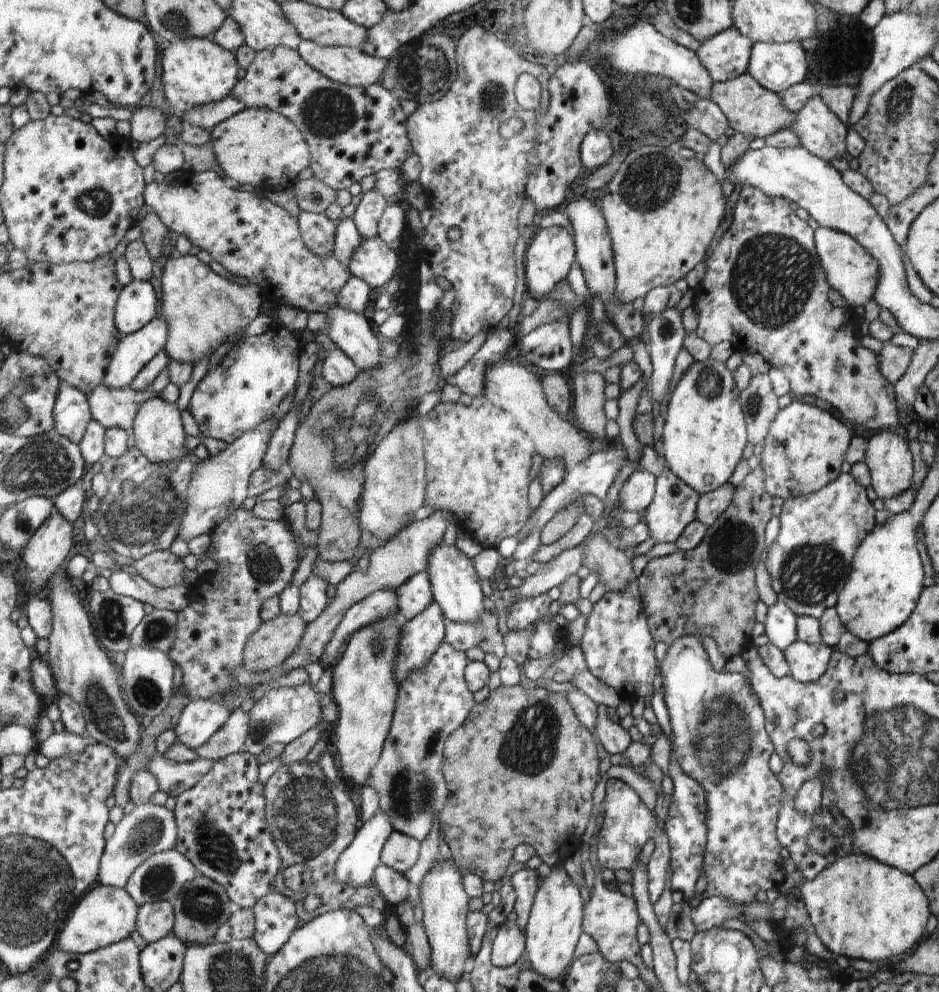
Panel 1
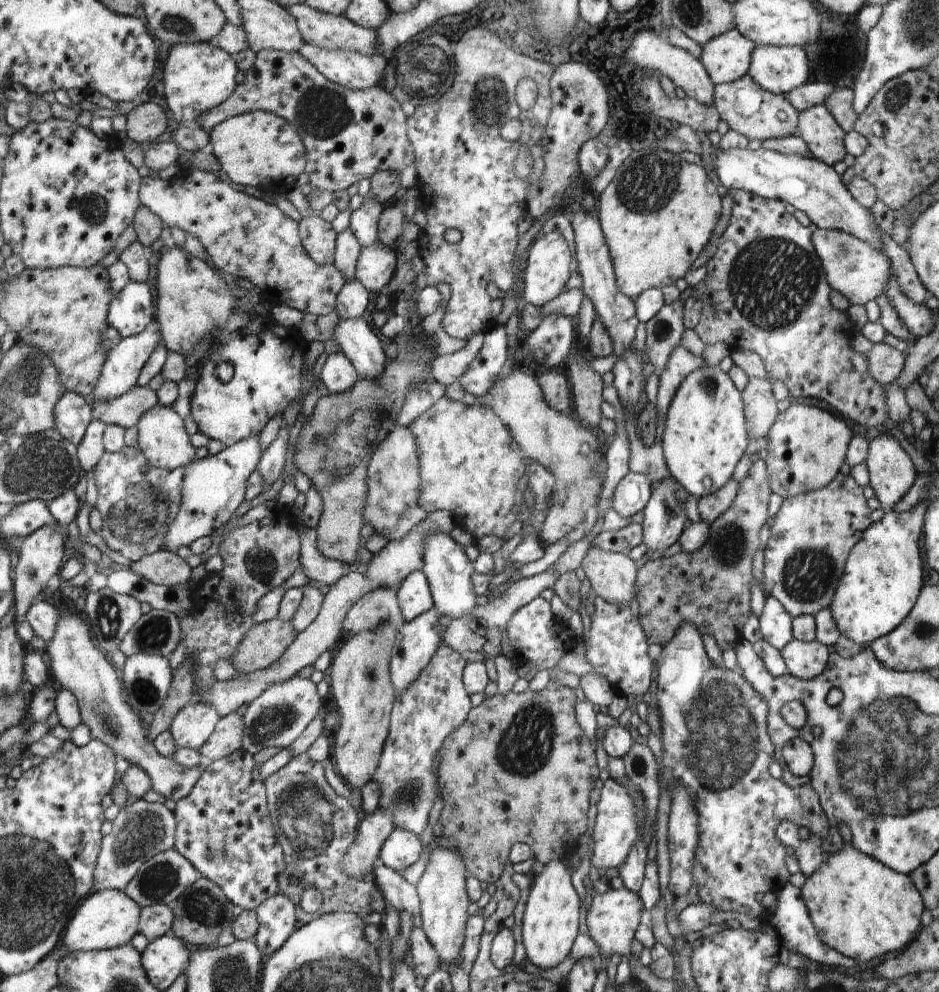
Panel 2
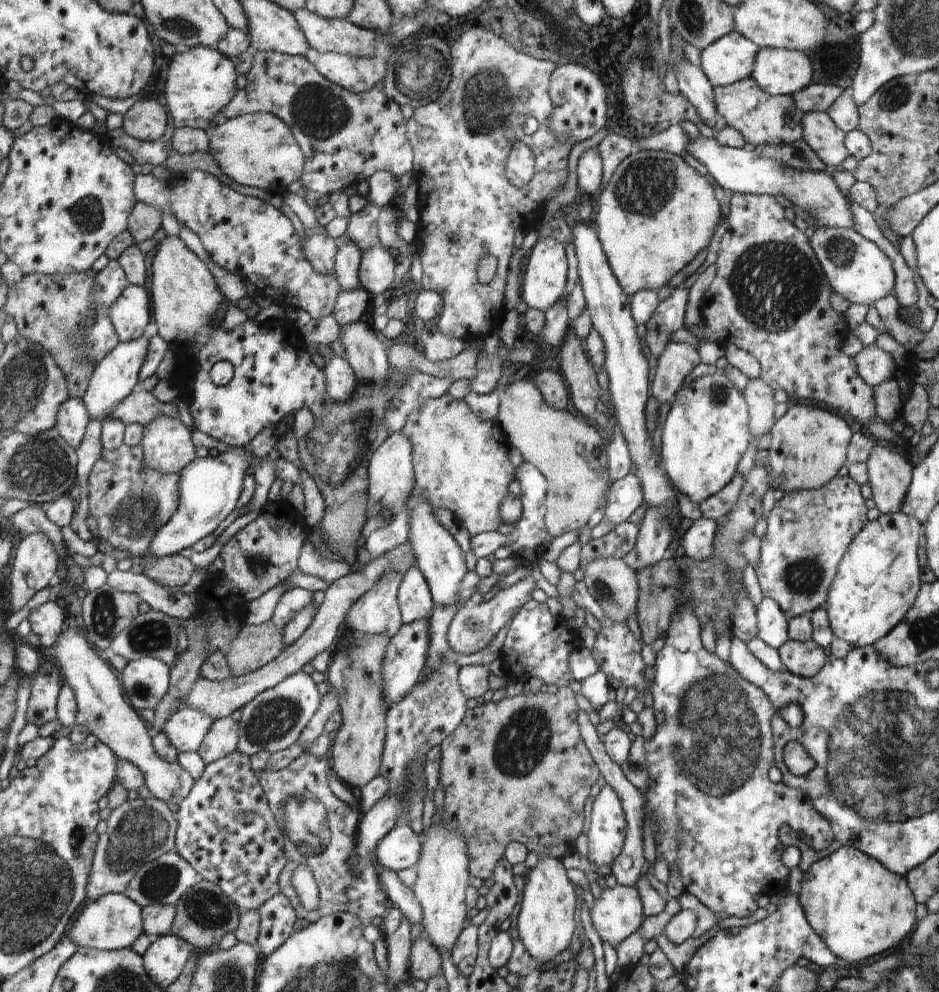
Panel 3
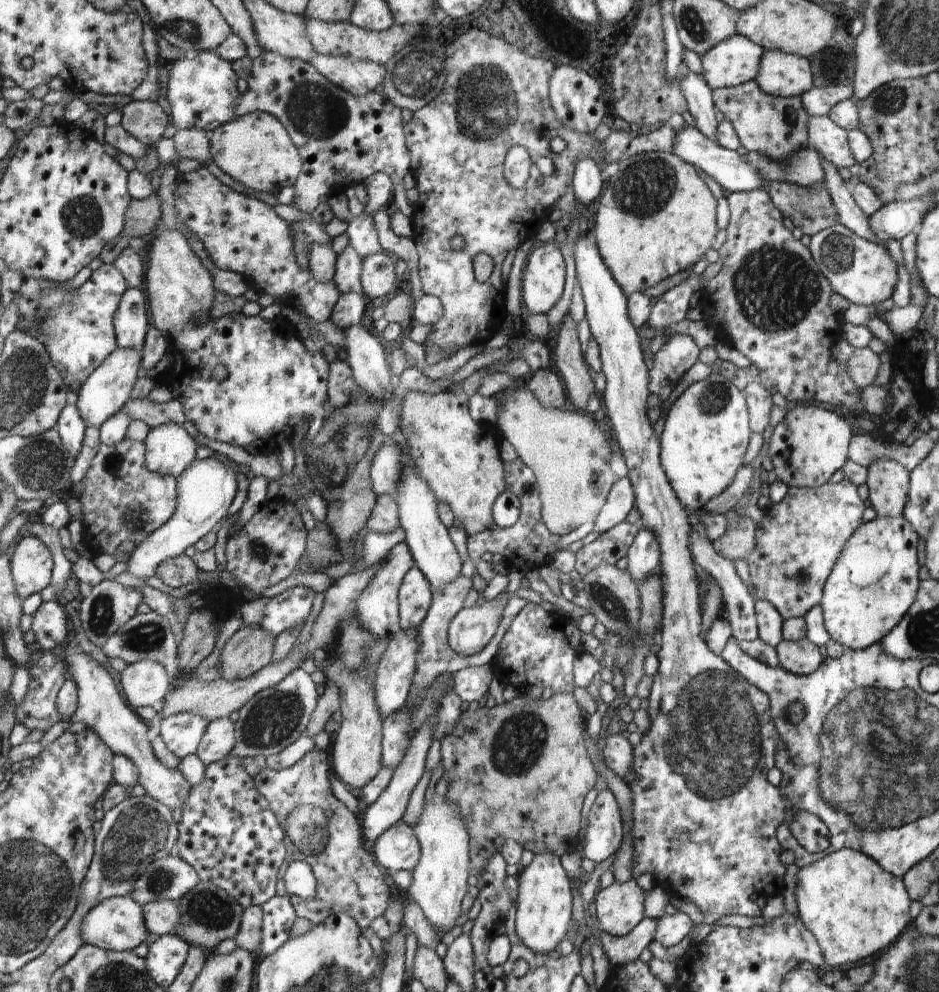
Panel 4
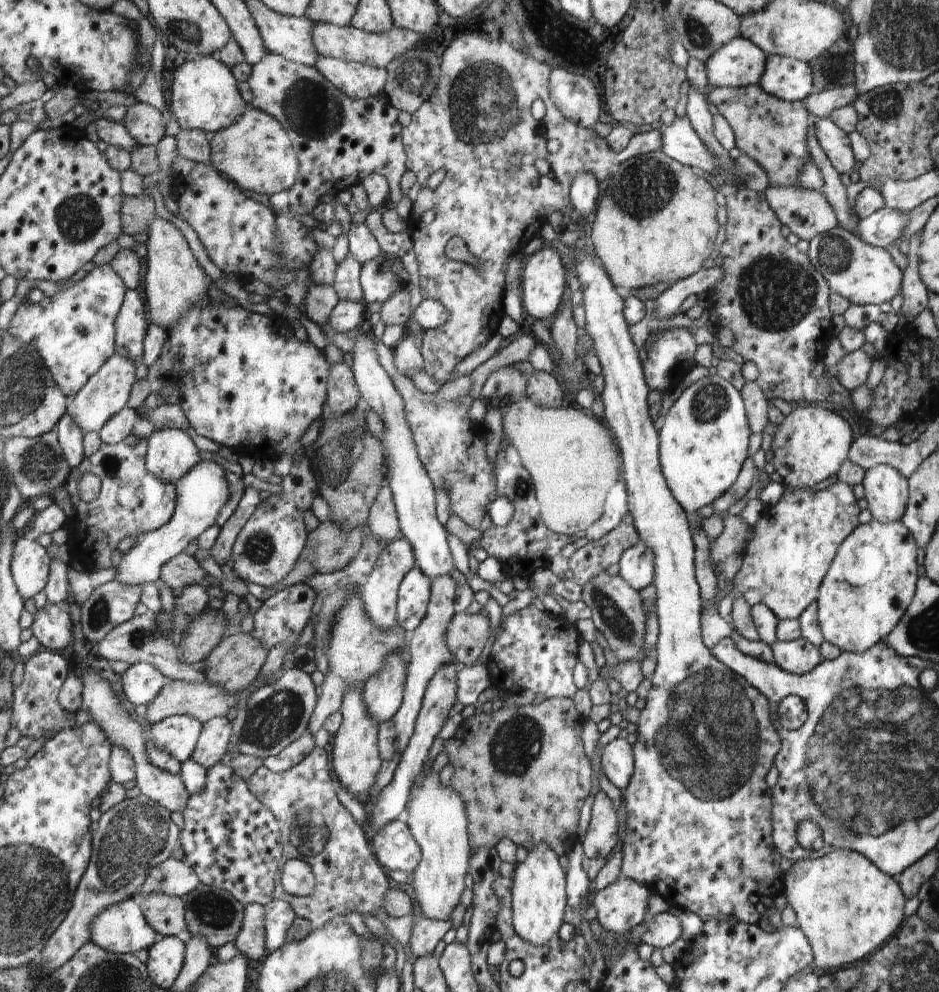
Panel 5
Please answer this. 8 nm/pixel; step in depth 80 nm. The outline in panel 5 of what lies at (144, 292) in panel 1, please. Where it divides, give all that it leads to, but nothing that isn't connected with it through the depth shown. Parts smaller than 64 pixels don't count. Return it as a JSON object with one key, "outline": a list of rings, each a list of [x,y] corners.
{"outline":[[[135,289],[126,294],[125,305],[117,315],[116,350],[117,354],[128,355],[138,364],[142,357],[142,338],[146,338],[146,318],[144,302]]]}

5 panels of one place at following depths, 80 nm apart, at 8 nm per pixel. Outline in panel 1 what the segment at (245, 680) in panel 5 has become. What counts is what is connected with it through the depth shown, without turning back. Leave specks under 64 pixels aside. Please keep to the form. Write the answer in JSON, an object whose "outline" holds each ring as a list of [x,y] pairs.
{"outline":[[[280,614],[263,623],[247,645],[243,668],[248,671],[270,671],[281,667],[301,646],[308,628],[300,614]]]}

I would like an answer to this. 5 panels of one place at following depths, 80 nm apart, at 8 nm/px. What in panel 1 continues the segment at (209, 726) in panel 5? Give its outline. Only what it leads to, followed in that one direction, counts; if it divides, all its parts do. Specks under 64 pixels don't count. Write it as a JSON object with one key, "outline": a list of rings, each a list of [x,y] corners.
{"outline":[[[241,709],[232,711],[225,726],[213,735],[209,742],[201,748],[196,748],[198,759],[209,759],[214,762],[220,761],[230,754],[243,750],[250,730],[250,712]]]}

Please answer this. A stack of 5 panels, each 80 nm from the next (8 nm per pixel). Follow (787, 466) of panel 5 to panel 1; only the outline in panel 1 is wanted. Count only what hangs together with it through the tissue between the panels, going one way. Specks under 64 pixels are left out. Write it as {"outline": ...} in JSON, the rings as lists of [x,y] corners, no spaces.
{"outline":[[[791,401],[788,406],[778,410],[776,418],[770,424],[768,435],[761,443],[763,450],[759,456],[759,463],[764,472],[763,482],[766,492],[771,498],[779,497],[784,501],[789,500],[790,497],[818,492],[841,474],[841,467],[845,462],[845,455],[852,438],[851,430],[848,430],[843,422],[834,418],[832,414],[805,402]]]}

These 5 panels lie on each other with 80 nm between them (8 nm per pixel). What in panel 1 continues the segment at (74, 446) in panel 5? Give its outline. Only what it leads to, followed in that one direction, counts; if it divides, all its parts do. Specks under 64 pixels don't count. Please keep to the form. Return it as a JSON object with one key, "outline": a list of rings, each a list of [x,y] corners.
{"outline":[[[59,382],[57,400],[53,410],[54,432],[79,445],[88,424],[93,420],[87,397],[74,386]]]}

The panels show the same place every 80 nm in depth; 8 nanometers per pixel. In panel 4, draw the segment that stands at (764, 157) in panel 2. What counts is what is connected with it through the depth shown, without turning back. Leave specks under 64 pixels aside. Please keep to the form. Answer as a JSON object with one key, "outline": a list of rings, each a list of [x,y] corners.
{"outline":[[[686,126],[682,130],[676,131],[674,136],[674,148],[672,153],[676,154],[680,160],[688,162],[700,170],[703,170],[710,178],[713,178],[724,190],[730,192],[752,192],[752,190],[767,189],[770,186],[770,180],[766,180],[754,166],[746,160],[746,154],[740,154],[734,150],[727,150],[706,138],[700,130],[692,126]]]}

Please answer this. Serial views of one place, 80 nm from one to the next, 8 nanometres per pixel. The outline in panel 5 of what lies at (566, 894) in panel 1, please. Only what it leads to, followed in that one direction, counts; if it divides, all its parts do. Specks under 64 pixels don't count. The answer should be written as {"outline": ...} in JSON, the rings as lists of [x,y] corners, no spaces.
{"outline":[[[544,844],[536,846],[534,850],[528,851],[524,862],[515,866],[513,882],[513,926],[516,928],[518,937],[534,946],[546,946],[558,935],[566,914],[566,874],[560,866],[559,857],[554,850]]]}

